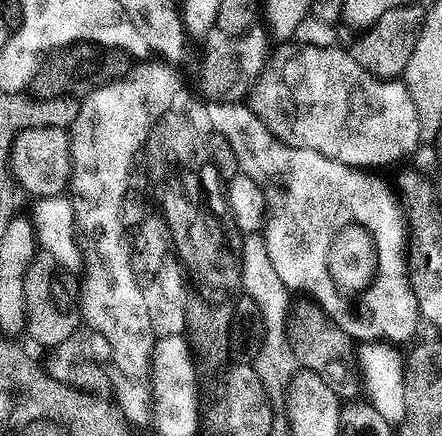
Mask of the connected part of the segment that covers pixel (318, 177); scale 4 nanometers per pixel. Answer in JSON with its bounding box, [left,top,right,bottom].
[207,102,421,345]

